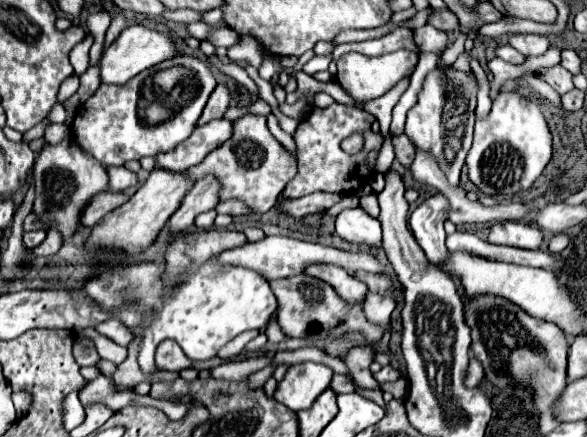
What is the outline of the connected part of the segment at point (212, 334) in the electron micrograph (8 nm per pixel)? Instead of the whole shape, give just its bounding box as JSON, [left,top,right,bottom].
[80,256,278,374]

